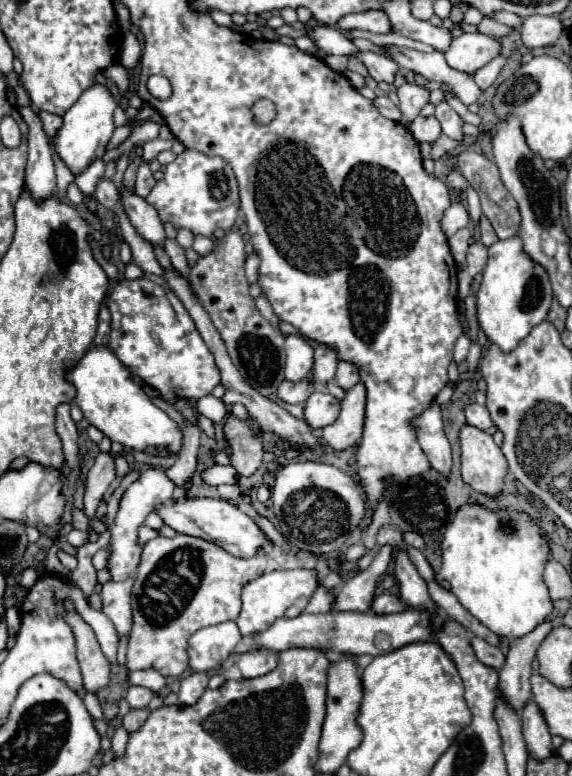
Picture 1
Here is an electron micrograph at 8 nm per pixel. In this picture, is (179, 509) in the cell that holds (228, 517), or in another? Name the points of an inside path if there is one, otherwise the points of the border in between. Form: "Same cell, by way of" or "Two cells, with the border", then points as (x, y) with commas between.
Same cell, by way of (206, 516)

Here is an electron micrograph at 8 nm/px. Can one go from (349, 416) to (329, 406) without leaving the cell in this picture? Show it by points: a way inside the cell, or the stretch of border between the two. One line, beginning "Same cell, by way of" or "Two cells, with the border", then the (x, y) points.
Two cells, with the border (317, 431), (319, 429), (325, 428), (326, 426), (329, 426), (330, 424), (333, 424), (338, 419), (341, 410), (340, 400)

